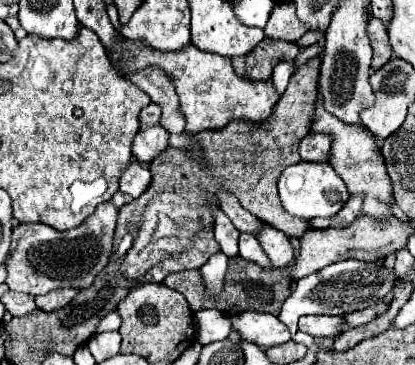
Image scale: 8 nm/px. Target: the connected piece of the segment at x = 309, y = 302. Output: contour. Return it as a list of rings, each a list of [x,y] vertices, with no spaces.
[[[346,259],[340,263],[332,263],[304,279],[298,279],[296,289],[292,291],[292,295],[284,301],[282,311],[280,311],[280,319],[282,323],[290,329],[292,339],[300,341],[300,337],[296,337],[298,333],[298,317],[302,315],[326,315],[330,313],[330,303],[328,301],[336,301],[336,315],[346,315],[358,309],[366,309],[368,301],[370,305],[376,305],[378,299],[386,297],[394,287],[394,275],[390,275],[380,263],[366,263],[366,261],[356,261],[356,259]]]

